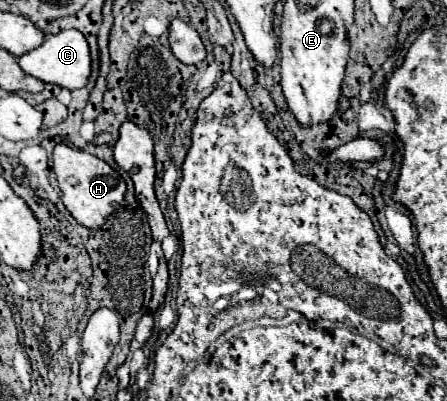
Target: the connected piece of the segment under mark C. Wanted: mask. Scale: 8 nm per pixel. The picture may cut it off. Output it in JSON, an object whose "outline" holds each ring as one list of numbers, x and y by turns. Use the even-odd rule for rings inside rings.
{"outline":[[62,30,58,34,46,34,44,44,26,52,24,56,20,56,18,64,26,74,30,74,46,84,56,84,60,88,78,90,78,88,86,86,88,76,90,76,90,48,88,48,88,42,82,32]]}

